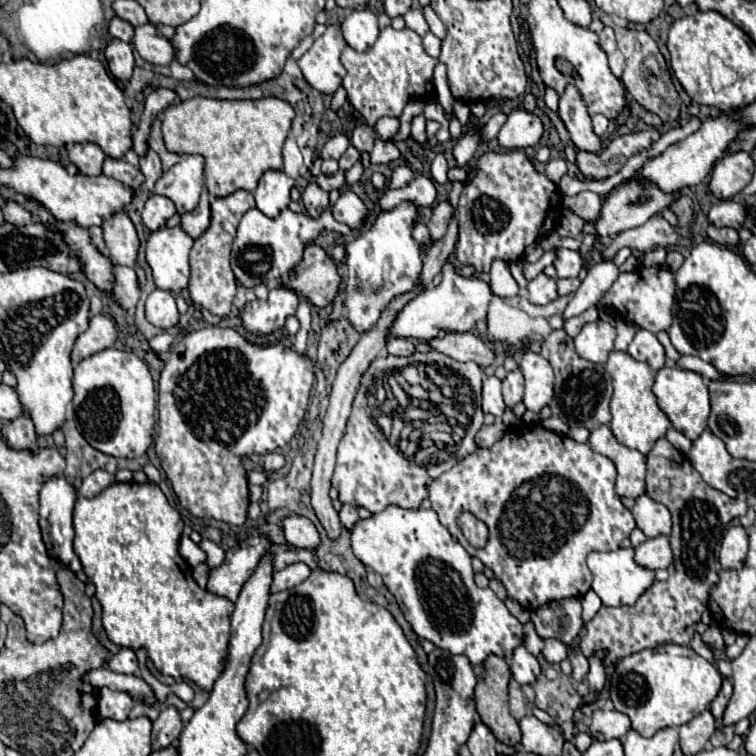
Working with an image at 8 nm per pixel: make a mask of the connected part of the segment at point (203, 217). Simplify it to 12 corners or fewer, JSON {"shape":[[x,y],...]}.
{"shape":[[203,191],[199,205],[181,215],[181,229],[193,239],[209,223],[209,195]]}

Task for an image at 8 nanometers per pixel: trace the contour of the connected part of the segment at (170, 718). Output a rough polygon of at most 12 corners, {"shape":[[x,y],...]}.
{"shape":[[165,707],[153,721],[153,749],[177,741],[183,731],[179,711]]}

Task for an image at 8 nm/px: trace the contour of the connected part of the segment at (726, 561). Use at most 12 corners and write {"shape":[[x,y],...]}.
{"shape":[[745,527],[727,529],[719,563],[723,569],[743,567],[747,555]]}

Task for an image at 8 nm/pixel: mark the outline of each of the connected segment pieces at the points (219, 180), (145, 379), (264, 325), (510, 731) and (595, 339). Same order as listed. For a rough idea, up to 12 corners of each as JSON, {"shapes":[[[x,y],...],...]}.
{"shapes":[[[277,97],[163,111],[173,153],[215,197],[281,171],[295,111]],[[131,351],[73,373],[75,423],[113,457],[153,441],[155,385]],[[277,285],[241,311],[245,329],[267,335],[295,315],[299,295]],[[489,655],[475,687],[481,721],[507,745],[519,745],[509,713],[509,665]],[[585,323],[573,341],[579,357],[605,363],[615,327]]]}

